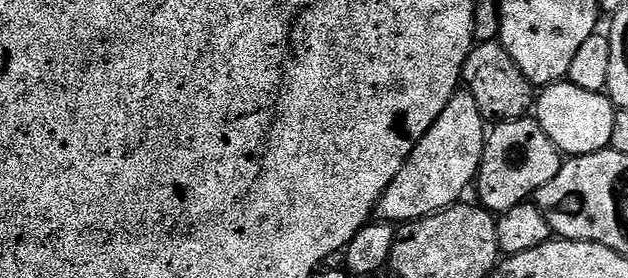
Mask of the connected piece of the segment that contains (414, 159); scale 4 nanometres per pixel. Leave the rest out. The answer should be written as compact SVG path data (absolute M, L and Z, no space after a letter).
M465 89L455 91L444 113L440 113L440 117L436 117L436 121L422 134L400 173L396 173L392 185L384 189L376 208L377 218L401 225L453 207L469 187L471 190L478 178L487 134L488 123L480 113L480 105L476 105L476 97Z

